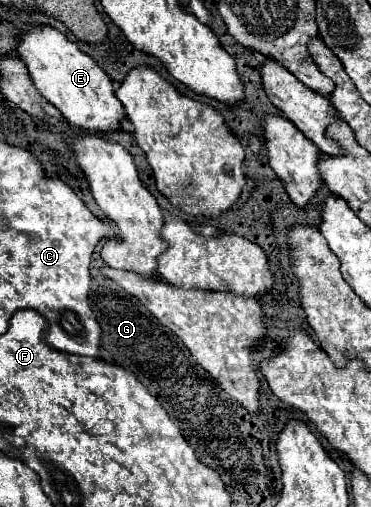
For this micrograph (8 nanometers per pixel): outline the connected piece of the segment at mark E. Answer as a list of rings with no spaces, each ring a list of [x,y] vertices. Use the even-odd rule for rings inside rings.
[[[33,27],[29,33],[23,35],[17,51],[19,57],[25,61],[39,93],[61,111],[69,125],[89,133],[109,133],[121,129],[121,123],[125,121],[125,109],[115,97],[113,81],[63,33],[51,27]]]

